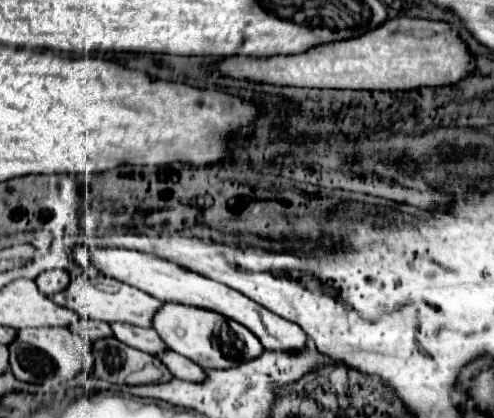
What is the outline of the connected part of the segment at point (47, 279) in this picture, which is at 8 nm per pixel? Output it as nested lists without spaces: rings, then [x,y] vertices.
[[[47,270],[47,272],[41,272],[35,282],[37,282],[37,288],[45,296],[49,296],[49,294],[55,294],[67,288],[69,272],[67,270]]]

